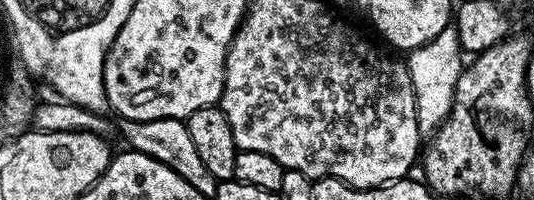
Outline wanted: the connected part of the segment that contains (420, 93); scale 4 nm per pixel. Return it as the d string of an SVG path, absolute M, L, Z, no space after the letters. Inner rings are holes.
M452 25L434 37L433 41L407 54L406 62L411 84L414 85L415 109L421 134L433 134L448 118L458 77L464 68L462 58L464 53L460 46L459 35Z

